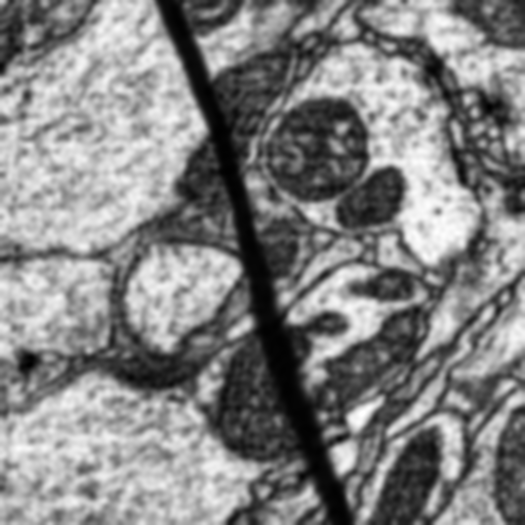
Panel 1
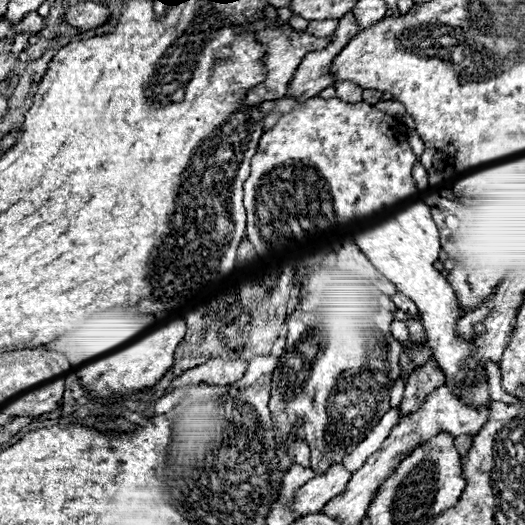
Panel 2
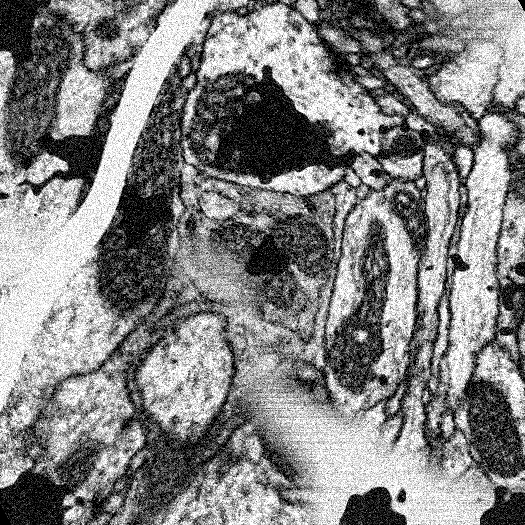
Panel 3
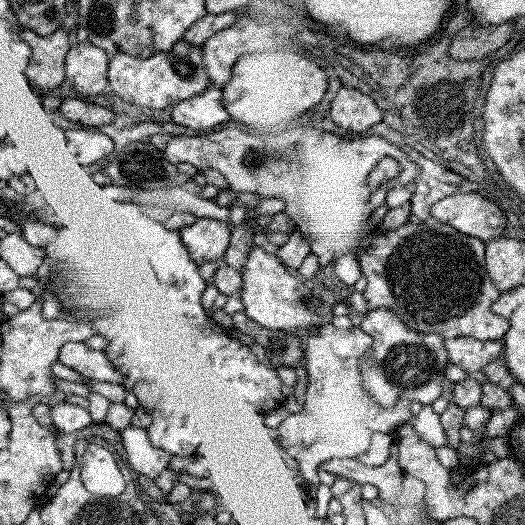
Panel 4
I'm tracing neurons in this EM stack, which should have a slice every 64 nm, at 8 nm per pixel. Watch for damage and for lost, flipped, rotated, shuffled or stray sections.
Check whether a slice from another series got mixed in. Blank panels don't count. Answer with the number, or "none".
4

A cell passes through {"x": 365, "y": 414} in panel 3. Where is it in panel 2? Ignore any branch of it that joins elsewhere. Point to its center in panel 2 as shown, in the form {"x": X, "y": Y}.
{"x": 311, "y": 499}

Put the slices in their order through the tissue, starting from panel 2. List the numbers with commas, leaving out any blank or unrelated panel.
2, 1, 3

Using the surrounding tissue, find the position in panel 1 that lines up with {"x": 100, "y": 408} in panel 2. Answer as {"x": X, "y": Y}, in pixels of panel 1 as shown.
{"x": 153, "y": 345}

